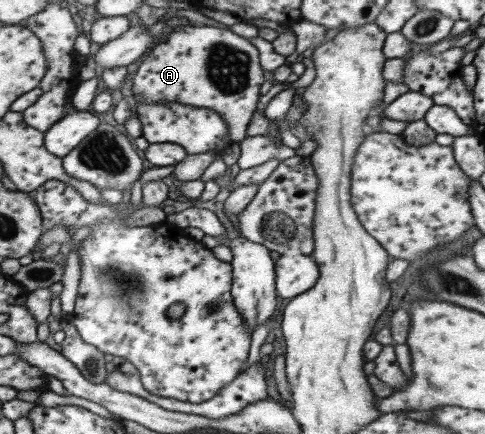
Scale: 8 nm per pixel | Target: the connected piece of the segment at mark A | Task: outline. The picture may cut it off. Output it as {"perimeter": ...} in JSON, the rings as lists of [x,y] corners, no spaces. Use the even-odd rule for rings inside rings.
{"perimeter":[[[191,23],[166,34],[164,41],[156,42],[147,53],[132,78],[136,105],[140,101],[176,101],[189,107],[208,108],[224,119],[231,142],[239,143],[246,136],[246,124],[264,82],[258,51],[248,39],[222,28]]]}

